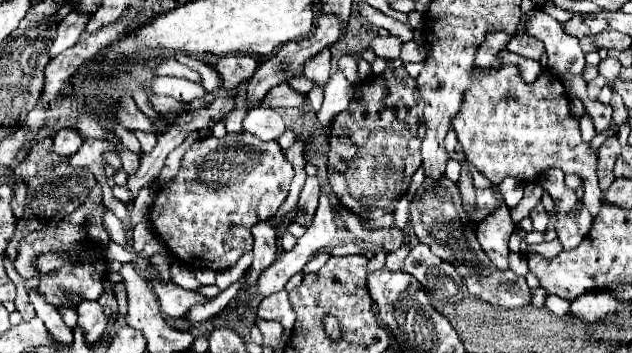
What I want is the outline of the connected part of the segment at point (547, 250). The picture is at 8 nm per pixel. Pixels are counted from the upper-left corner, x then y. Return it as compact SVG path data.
M558 239L544 241L544 243L538 243L538 245L528 245L526 247L526 253L540 253L546 259L554 259L560 251L562 251L562 245L558 245Z

